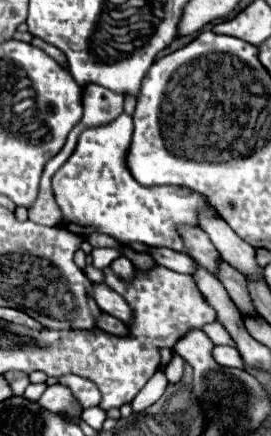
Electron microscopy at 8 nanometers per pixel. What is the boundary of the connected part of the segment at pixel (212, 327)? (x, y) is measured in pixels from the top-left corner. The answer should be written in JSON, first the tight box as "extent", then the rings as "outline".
{"extent":[202,322,234,344],"outline":[[[218,322],[206,324],[202,330],[206,332],[206,336],[208,336],[214,344],[230,344],[230,342],[234,342],[234,340],[230,338],[230,334],[228,334],[228,332],[222,328],[222,324],[218,324]]]}

